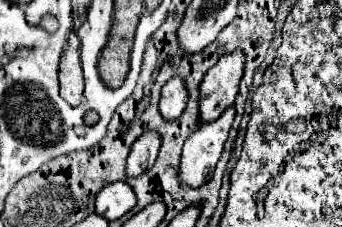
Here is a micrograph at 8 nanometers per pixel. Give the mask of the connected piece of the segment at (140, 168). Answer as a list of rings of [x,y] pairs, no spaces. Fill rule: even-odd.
[[[157,132],[141,134],[135,140],[135,144],[131,146],[131,152],[129,152],[129,158],[127,158],[127,166],[125,166],[127,176],[129,178],[137,178],[143,172],[147,172],[153,166],[155,158],[157,158],[159,146],[161,146],[161,138],[159,138]]]

